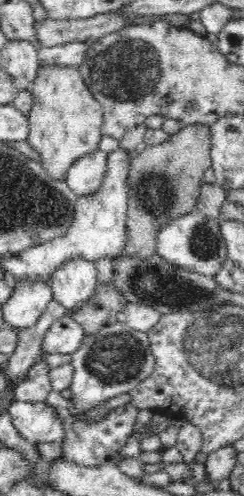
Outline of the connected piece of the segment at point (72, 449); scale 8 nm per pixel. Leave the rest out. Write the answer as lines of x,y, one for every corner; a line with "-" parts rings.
132,404
116,407
109,410
103,420
88,420
82,418
82,414
66,417
63,422
62,456
60,459
69,461
80,467
98,467
104,465
106,461
111,461
118,466
122,461
120,453
128,439
134,434
140,409

